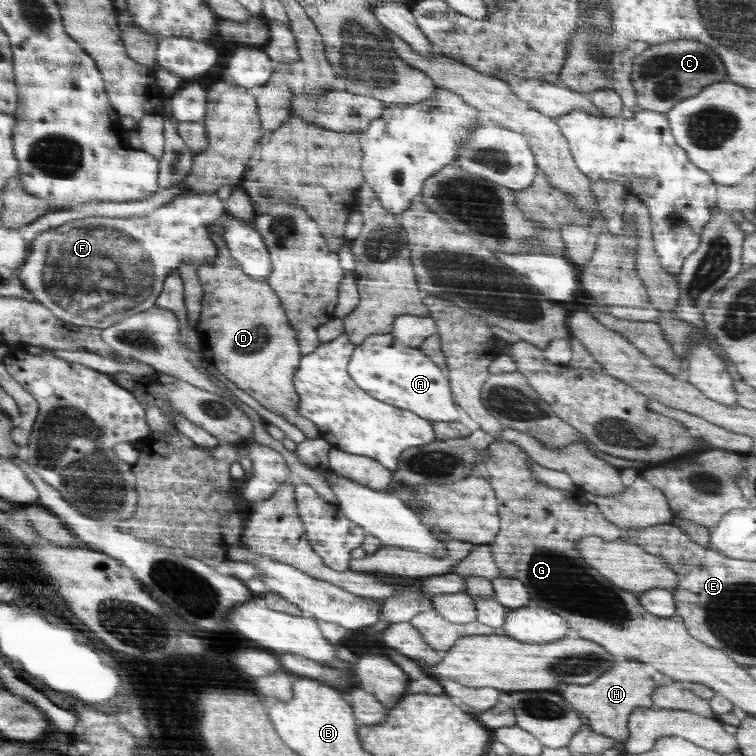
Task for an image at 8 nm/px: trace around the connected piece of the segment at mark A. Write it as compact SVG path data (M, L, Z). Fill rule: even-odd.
M372 334L362 344L355 345L354 354L348 371L364 392L371 393L376 400L395 408L414 412L417 416L423 417L432 423L457 421L459 417L458 406L454 403L453 395L449 387L449 379L446 378L442 369L430 360L426 354L419 349L408 347L400 343L392 334Z

